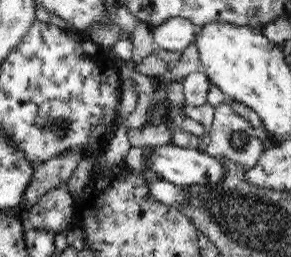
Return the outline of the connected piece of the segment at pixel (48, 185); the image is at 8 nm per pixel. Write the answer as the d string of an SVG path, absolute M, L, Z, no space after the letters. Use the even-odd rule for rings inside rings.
M67 152L63 156L47 159L45 162L37 164L31 183L27 186L24 195L25 201L33 206L49 190L65 185L75 173L75 168L81 159L81 153Z

